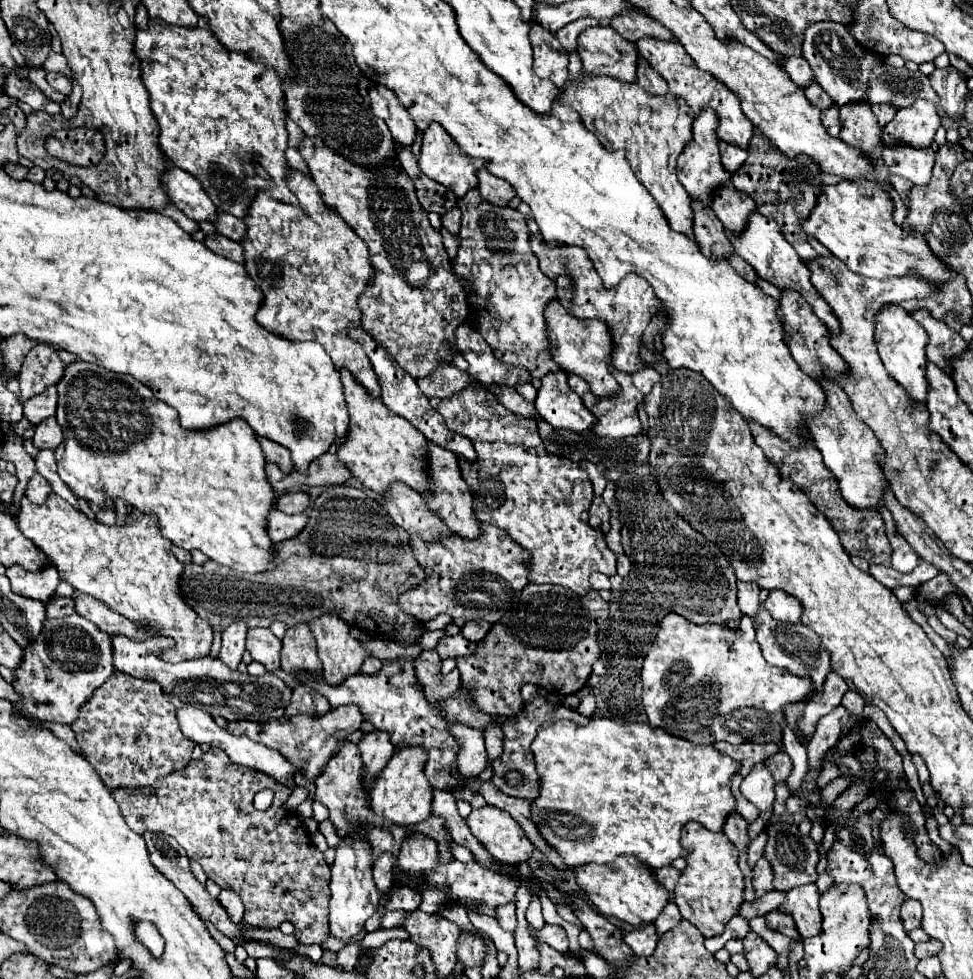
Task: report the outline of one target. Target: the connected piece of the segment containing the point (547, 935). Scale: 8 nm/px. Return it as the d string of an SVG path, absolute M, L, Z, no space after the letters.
M545 924L541 932L533 932L531 930L531 936L547 942L551 948L559 950L559 952L569 952L569 940L567 940L567 934L561 926L551 926L551 924Z

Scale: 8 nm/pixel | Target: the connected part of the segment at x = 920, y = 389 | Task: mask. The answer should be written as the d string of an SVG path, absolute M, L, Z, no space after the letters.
M881 306L881 310L875 314L875 344L879 350L879 356L887 368L887 372L909 392L909 396L915 402L925 402L925 346L927 346L927 334L919 322L911 318L909 312L905 312L901 306Z

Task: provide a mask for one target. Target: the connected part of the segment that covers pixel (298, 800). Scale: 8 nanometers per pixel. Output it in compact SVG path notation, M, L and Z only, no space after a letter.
M297 786L297 788L293 790L293 794L289 796L289 800L287 800L287 808L289 808L289 810L297 810L297 806L303 804L305 800L309 800L309 798L311 798L309 792L307 792L305 788L299 788L299 786Z

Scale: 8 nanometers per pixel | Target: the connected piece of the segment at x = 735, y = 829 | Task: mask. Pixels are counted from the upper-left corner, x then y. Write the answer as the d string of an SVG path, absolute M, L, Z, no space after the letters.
M735 814L735 818L729 818L729 822L725 824L725 836L737 846L739 850L739 868L745 874L745 900L747 902L755 902L757 896L753 892L753 870L747 864L747 846L749 846L749 836L747 836L747 822Z

